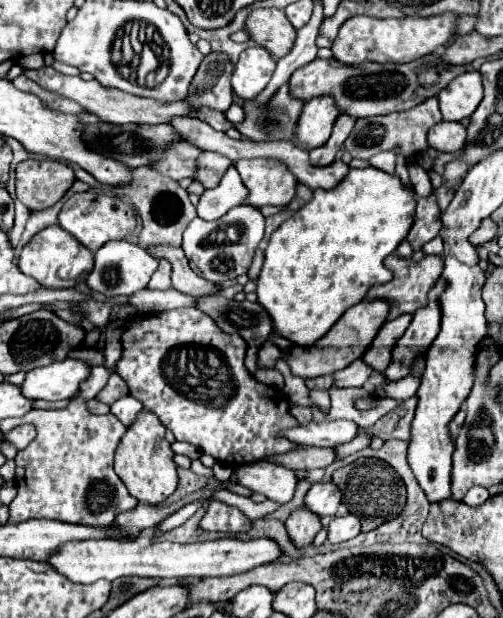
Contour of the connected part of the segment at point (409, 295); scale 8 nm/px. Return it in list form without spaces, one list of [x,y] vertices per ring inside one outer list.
[[[397,254],[387,256],[385,266],[393,272],[393,280],[381,286],[375,286],[369,290],[367,296],[371,298],[385,298],[391,304],[391,312],[389,312],[389,320],[401,316],[401,314],[413,314],[419,306],[427,306],[429,302],[429,290],[435,286],[435,282],[441,276],[443,270],[443,260],[439,256],[425,256],[419,264],[415,264],[415,260],[411,258],[399,258]]]

